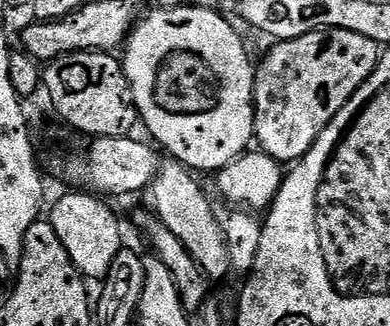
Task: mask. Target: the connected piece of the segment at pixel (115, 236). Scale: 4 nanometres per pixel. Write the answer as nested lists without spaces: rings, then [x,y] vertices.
[[[84,191],[66,194],[54,203],[47,220],[55,227],[55,235],[59,235],[63,247],[67,247],[67,255],[71,255],[71,263],[75,263],[81,276],[90,282],[104,282],[107,271],[111,271],[111,263],[115,263],[115,255],[123,248],[121,221],[113,214],[110,202],[100,196]]]

